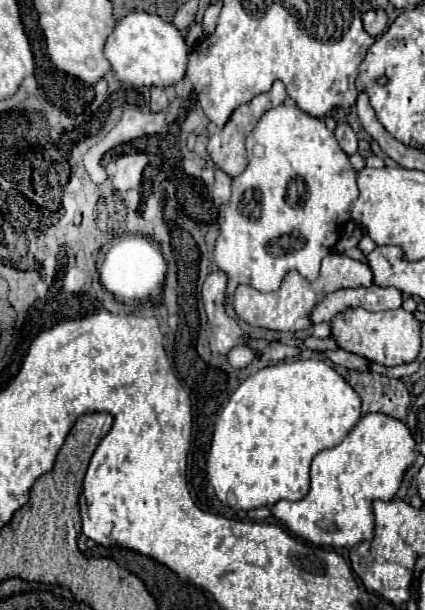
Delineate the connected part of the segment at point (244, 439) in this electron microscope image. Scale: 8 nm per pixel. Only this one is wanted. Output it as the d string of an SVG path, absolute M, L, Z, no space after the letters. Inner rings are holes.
M299 359L269 365L247 377L231 395L217 419L207 459L211 485L221 503L233 509L273 507L277 501L299 501L309 493L309 465L313 457L343 441L361 417L361 399L353 387L321 359Z

